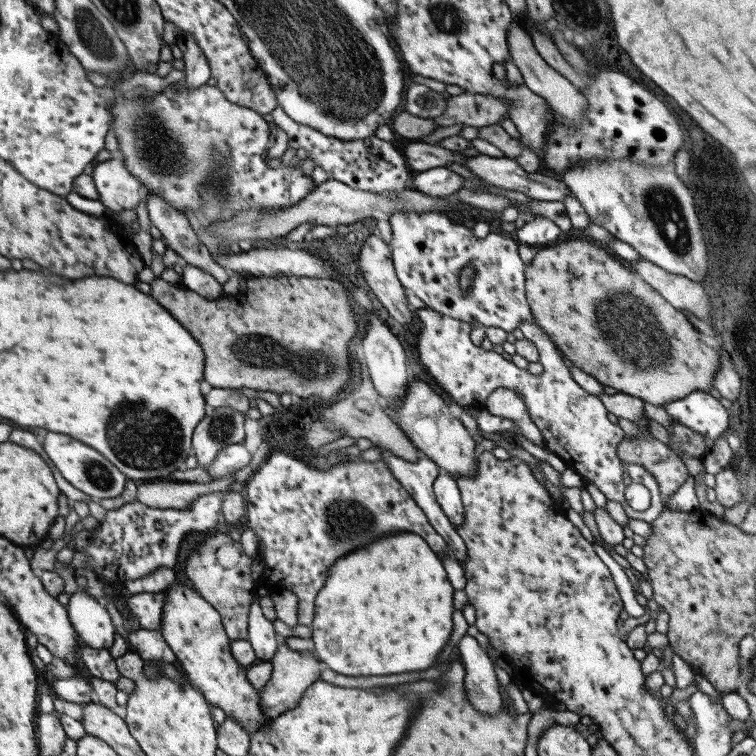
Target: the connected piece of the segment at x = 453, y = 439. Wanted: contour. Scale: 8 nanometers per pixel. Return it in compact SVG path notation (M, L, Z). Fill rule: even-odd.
M409 380L407 386L409 386L409 390L405 396L405 404L401 406L401 410L397 414L393 414L389 410L389 418L393 418L397 424L401 422L399 428L405 432L405 438L409 438L409 442L415 448L419 448L421 456L435 462L435 466L439 466L441 472L445 472L453 478L475 478L477 476L475 442L463 428L461 420L457 420L449 414L443 400L425 382L415 380L411 384L411 380Z

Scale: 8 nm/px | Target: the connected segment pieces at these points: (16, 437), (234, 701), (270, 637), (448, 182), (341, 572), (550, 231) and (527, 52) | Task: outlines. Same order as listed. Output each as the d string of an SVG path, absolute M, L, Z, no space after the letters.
M11 430L11 434L9 434L9 438L7 438L7 442L11 442L11 444L15 444L15 446L23 446L23 448L29 448L29 450L33 450L35 454L39 454L39 458L47 464L47 468L51 470L51 476L53 476L53 482L55 482L55 486L57 486L57 490L69 500L69 502L89 502L89 496L85 496L83 492L79 492L75 486L71 486L61 474L59 474L59 470L53 466L53 462L45 456L45 452L43 452L43 446L37 446L37 444L33 444L31 442L31 438L23 432L23 430Z
M175 582L165 592L159 632L163 634L163 640L173 652L175 660L181 664L183 678L189 682L189 686L195 686L203 694L205 702L211 708L217 708L225 714L225 718L235 720L243 730L249 732L249 736L269 730L269 722L273 722L275 718L265 716L257 690L247 682L245 668L231 656L231 642L221 624L219 612L215 612L215 608L211 608L199 596L199 592Z
M251 600L251 606L249 606L247 642L251 644L251 650L257 658L257 662L271 662L277 652L277 646L279 646L279 638L273 632L271 620L267 620L263 616L257 600Z
M429 168L413 178L413 188L431 198L447 198L465 188L465 180L449 168Z
M393 534L389 538L379 538L367 548L333 562L325 586L315 596L315 616L311 622L311 640L315 644L313 654L327 666L327 670L347 678L425 670L451 642L453 592L455 590L445 576L443 562L423 538L417 534Z
M533 216L531 222L523 224L515 234L515 242L521 244L521 246L549 246L549 242L557 242L561 238L561 230L549 220L549 218L543 218L543 216Z
M511 24L507 42L509 42L511 60L513 60L513 64L521 70L521 76L523 76L525 86L527 86L533 94L545 98L545 100L547 100L547 108L549 108L555 116L563 116L563 118L571 118L571 120L573 120L573 118L579 118L581 112L583 112L583 106L587 104L587 100L579 94L577 88L573 88L573 84L571 84L569 80L565 80L559 72L555 72L553 68L549 68L549 66L539 58L539 54L537 54L535 48L533 48L533 40L531 40L529 32L523 30L523 28L517 26L517 24Z

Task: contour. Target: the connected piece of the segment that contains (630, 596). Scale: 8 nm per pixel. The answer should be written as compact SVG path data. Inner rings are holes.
M595 544L593 550L597 552L597 556L601 558L601 562L603 562L603 564L607 566L607 570L611 572L611 578L613 578L615 588L617 588L617 592L619 592L619 596L621 596L621 602L623 602L623 610L629 614L629 618L643 616L647 610L639 606L639 602L637 602L637 598L635 598L635 592L633 592L633 586L629 584L629 578L627 578L625 572L623 572L625 568L621 568L621 566L607 554L607 550L603 550L601 546Z

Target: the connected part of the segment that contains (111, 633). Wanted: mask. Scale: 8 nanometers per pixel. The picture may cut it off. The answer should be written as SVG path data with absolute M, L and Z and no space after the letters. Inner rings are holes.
M77 590L69 596L65 608L79 640L85 646L93 650L111 650L115 644L115 630L103 602L97 602L83 594L83 590Z

